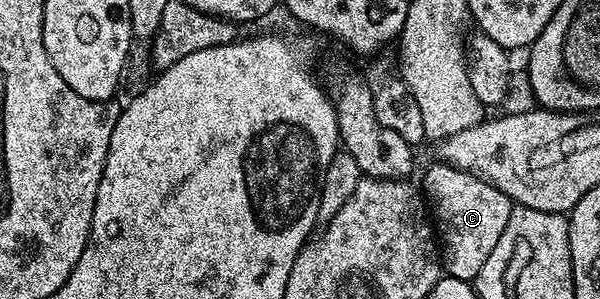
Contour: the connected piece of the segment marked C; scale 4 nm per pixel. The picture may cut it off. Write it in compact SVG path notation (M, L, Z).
M433 163L433 168L424 176L422 192L430 205L434 231L442 245L442 268L445 273L459 280L475 281L486 258L498 246L502 230L514 207L512 199L493 184L488 184L469 172L459 172L449 164Z

